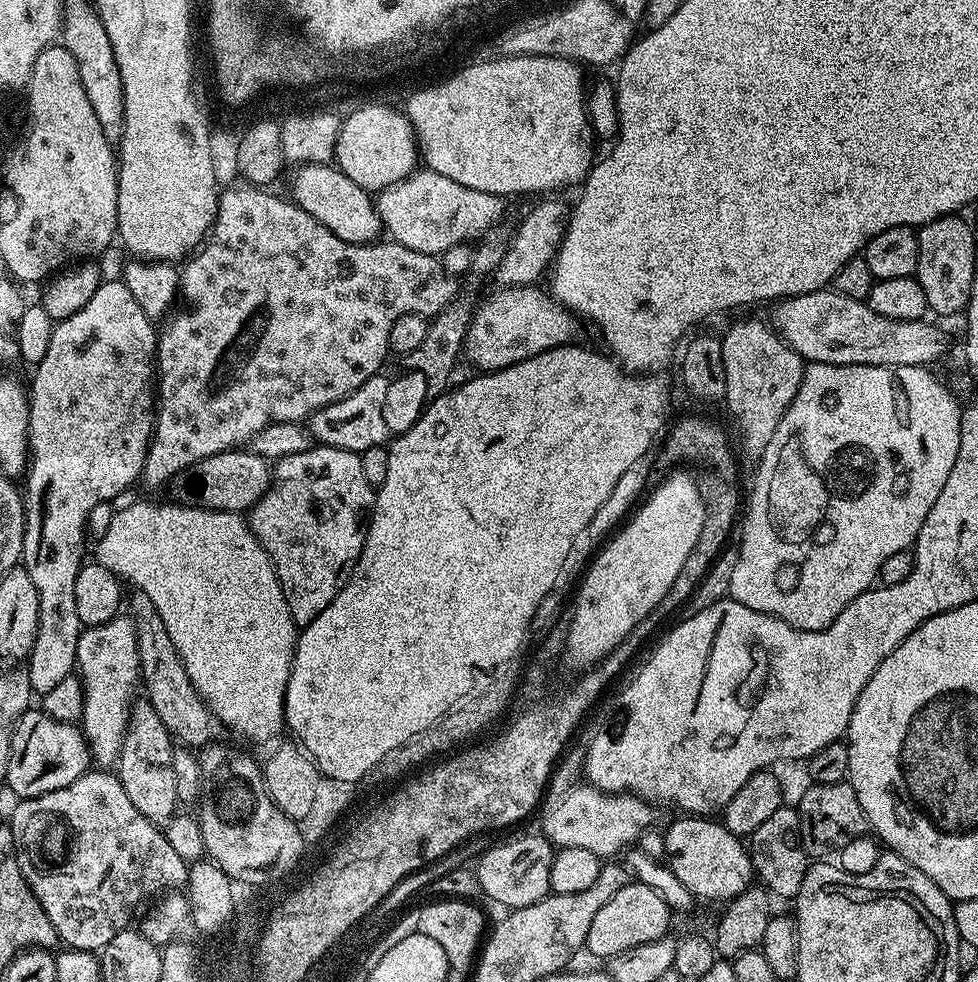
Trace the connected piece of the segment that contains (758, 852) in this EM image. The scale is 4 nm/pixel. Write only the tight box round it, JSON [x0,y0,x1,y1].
[750,806,810,902]

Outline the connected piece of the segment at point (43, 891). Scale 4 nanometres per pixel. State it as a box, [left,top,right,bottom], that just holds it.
[10,770,189,953]

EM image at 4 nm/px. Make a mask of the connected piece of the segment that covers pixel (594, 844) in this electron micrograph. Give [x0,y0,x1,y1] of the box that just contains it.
[542,786,654,858]

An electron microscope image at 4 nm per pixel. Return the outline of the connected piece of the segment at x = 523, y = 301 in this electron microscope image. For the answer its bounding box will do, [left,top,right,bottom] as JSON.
[462,284,578,373]

